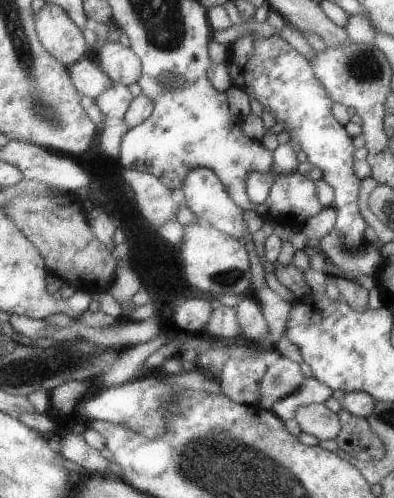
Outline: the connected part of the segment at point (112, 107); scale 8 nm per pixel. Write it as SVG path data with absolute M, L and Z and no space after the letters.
M113 82L113 87L99 95L96 105L109 123L121 122L135 99L136 97L129 91L129 86Z

